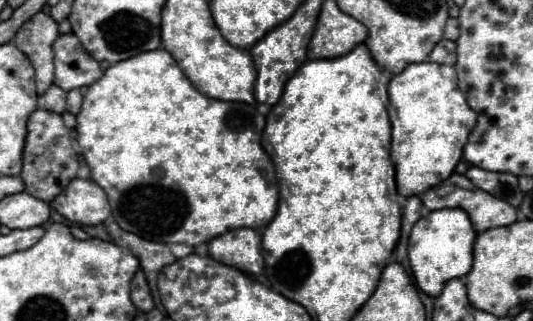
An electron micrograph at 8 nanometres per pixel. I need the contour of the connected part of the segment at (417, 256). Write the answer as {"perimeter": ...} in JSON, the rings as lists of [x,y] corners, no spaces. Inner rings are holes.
{"perimeter":[[[439,209],[421,217],[409,239],[409,263],[419,289],[431,297],[437,297],[449,279],[465,277],[473,265],[473,243],[477,231],[473,229],[469,215],[463,209]]]}

